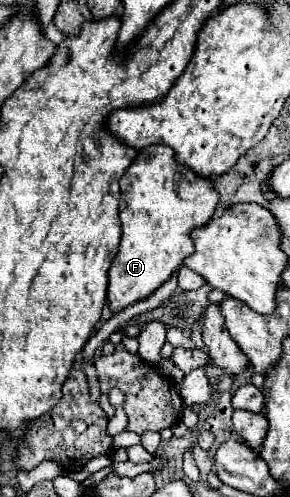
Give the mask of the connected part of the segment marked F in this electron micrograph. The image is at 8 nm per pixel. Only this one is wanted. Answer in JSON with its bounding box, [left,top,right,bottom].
[108,145,218,313]

